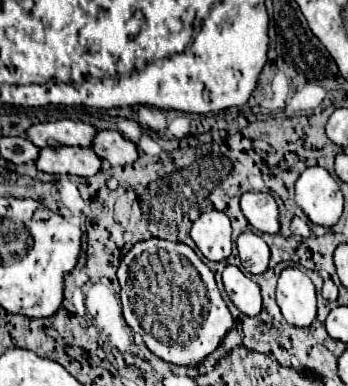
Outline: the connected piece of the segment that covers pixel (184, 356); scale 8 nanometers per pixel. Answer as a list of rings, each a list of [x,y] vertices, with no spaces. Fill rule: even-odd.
[[[150,238],[134,244],[134,248],[122,258],[118,266],[118,280],[122,286],[120,300],[126,324],[134,332],[140,332],[148,350],[168,364],[200,368],[208,354],[212,354],[224,342],[226,334],[234,328],[234,318],[220,296],[214,272],[186,244],[160,238]]]

